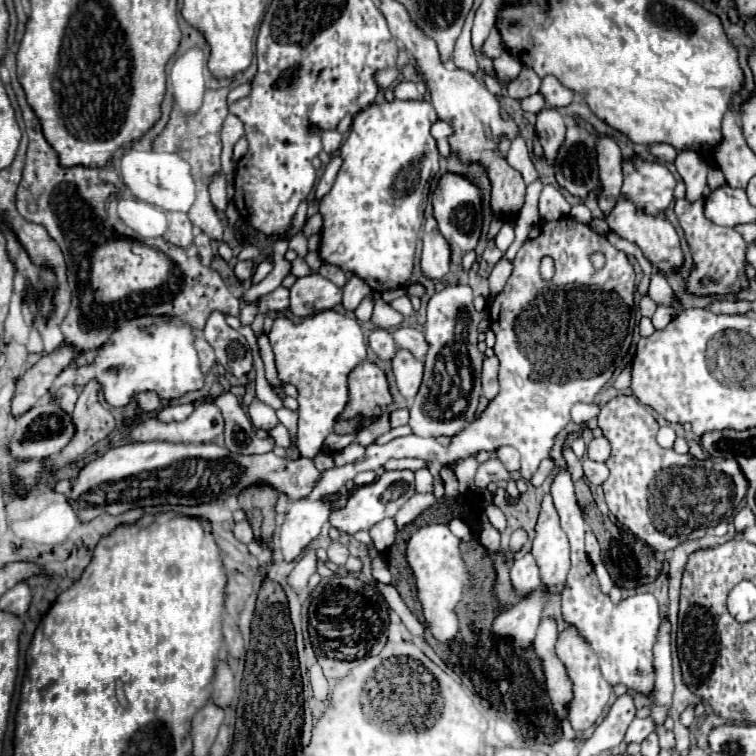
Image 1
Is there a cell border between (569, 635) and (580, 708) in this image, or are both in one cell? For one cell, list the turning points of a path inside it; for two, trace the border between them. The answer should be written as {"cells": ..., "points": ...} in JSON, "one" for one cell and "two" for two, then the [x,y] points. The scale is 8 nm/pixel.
{"cells":"one","points":[[579,666]]}

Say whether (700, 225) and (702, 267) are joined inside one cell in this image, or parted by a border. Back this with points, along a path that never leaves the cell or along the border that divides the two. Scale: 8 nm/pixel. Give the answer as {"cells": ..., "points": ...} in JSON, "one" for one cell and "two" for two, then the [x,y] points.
{"cells":"one","points":[[705,250]]}

